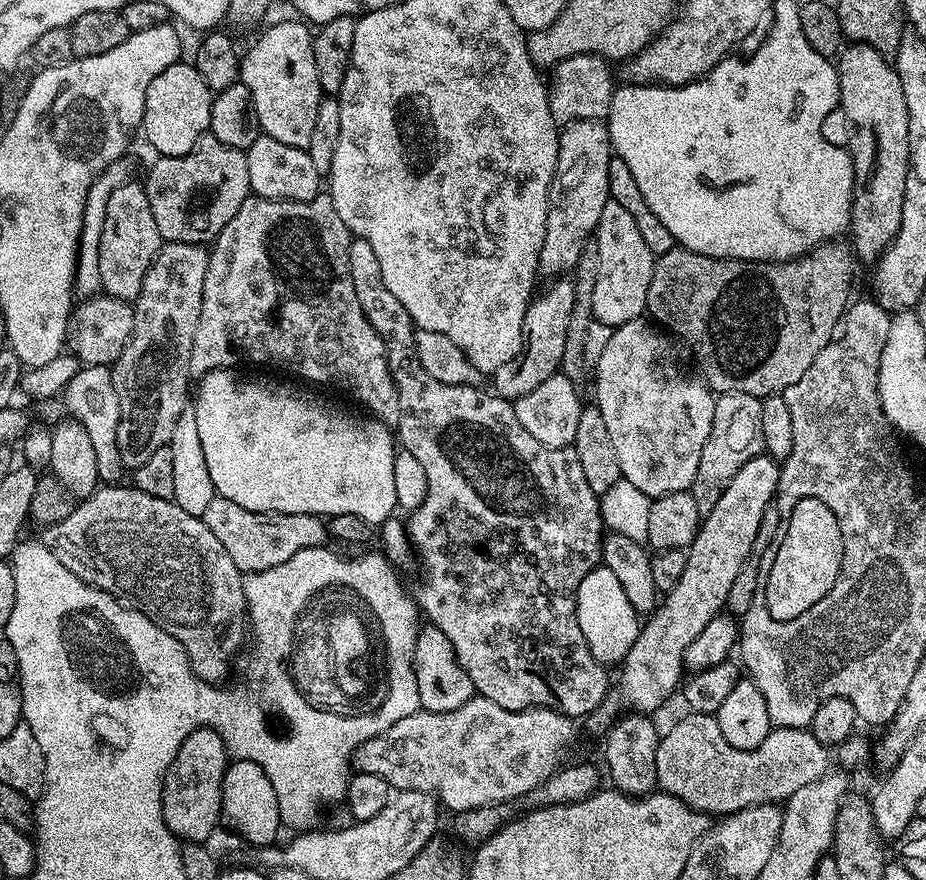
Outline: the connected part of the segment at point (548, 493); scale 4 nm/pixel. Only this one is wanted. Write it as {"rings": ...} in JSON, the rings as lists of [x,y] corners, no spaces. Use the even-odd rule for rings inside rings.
{"rings":[[[359,238],[353,239],[350,246],[350,278],[354,278],[354,294],[358,294],[358,306],[362,306],[362,314],[378,330],[386,350],[386,362],[392,375],[394,386],[398,390],[398,414],[394,421],[398,429],[398,440],[403,451],[414,454],[422,471],[426,474],[426,498],[422,506],[411,509],[407,517],[406,527],[408,538],[418,549],[418,560],[424,563],[424,581],[414,591],[417,609],[422,613],[423,619],[429,624],[438,626],[446,638],[450,638],[450,646],[454,646],[454,654],[458,654],[458,662],[466,674],[470,674],[473,689],[479,695],[490,698],[490,702],[498,702],[506,710],[521,712],[527,708],[553,708],[564,716],[573,718],[587,718],[598,705],[605,703],[608,696],[609,669],[598,663],[594,654],[590,654],[590,646],[586,646],[586,638],[578,626],[576,615],[576,595],[578,586],[582,586],[582,578],[590,574],[602,564],[602,546],[606,529],[600,517],[600,498],[590,490],[586,482],[586,473],[582,470],[582,462],[578,462],[576,449],[551,448],[542,446],[538,438],[533,438],[522,422],[518,422],[515,403],[504,400],[491,391],[483,392],[483,387],[464,385],[447,385],[438,382],[432,375],[426,374],[415,352],[416,325],[412,323],[410,314],[406,314],[406,306],[386,290],[386,282],[382,282],[382,269],[378,266],[378,258],[370,242]],[[456,560],[460,564],[468,564],[468,568],[456,568]]]}

